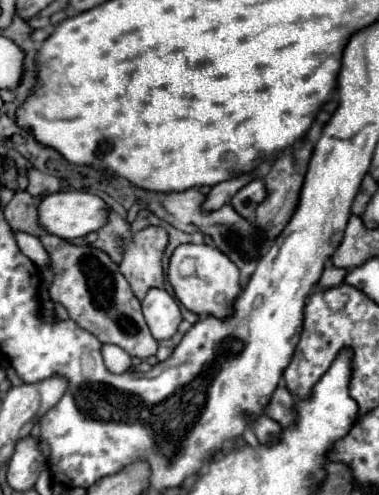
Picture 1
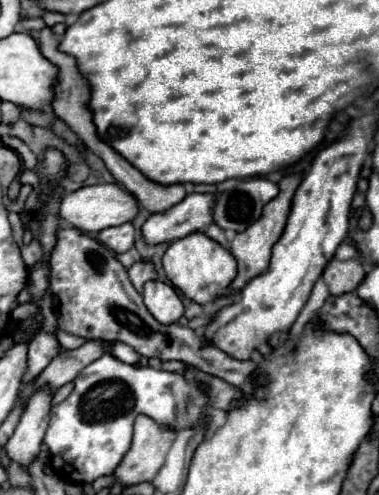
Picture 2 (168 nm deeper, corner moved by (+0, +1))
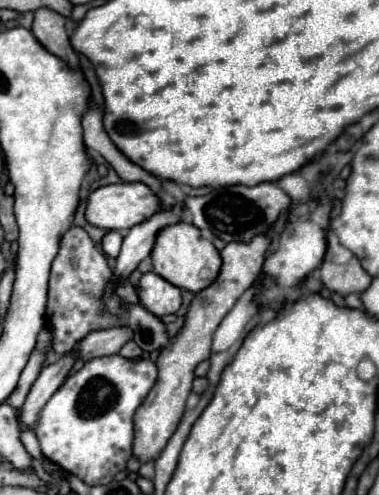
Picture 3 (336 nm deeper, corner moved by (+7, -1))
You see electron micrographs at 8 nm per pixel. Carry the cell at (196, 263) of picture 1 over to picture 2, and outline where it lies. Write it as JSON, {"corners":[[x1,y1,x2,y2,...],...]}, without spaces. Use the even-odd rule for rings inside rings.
{"corners":[[193,232,181,240,171,242,169,250,163,256,163,268,169,282,175,284,177,290,181,290,189,300,197,304,213,300,219,290,225,290,237,276,237,262,231,252,207,238,203,232]]}

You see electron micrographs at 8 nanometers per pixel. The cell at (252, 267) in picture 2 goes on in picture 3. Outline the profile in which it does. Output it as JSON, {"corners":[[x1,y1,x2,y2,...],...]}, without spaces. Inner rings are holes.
{"corners":[[256,236,250,244,240,244,240,242,226,244,224,250,220,252,222,266,220,266,218,278,208,288,200,290,192,298,184,326,180,328,180,332,174,338,170,338,168,346,160,352,160,356,156,360,156,366,160,368,158,380,134,416,134,426,136,426,134,454,142,462,156,458,160,454,160,450,166,446,166,442,170,440,170,436,174,434,174,430,178,428,184,408,186,408,186,400,192,390,194,370,202,360,210,358,212,334,218,328,218,324,222,322,222,318,236,304,236,300,244,294,244,290,248,290,256,282,256,278,262,270,262,264,264,264,264,252,266,252,268,244,270,244,268,236]]}

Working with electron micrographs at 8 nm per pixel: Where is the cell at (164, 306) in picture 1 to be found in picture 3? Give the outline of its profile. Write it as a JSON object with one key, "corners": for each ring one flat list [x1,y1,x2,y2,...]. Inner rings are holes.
{"corners":[[146,272,138,284,140,304,154,316,174,314,182,304,182,290,154,272]]}

